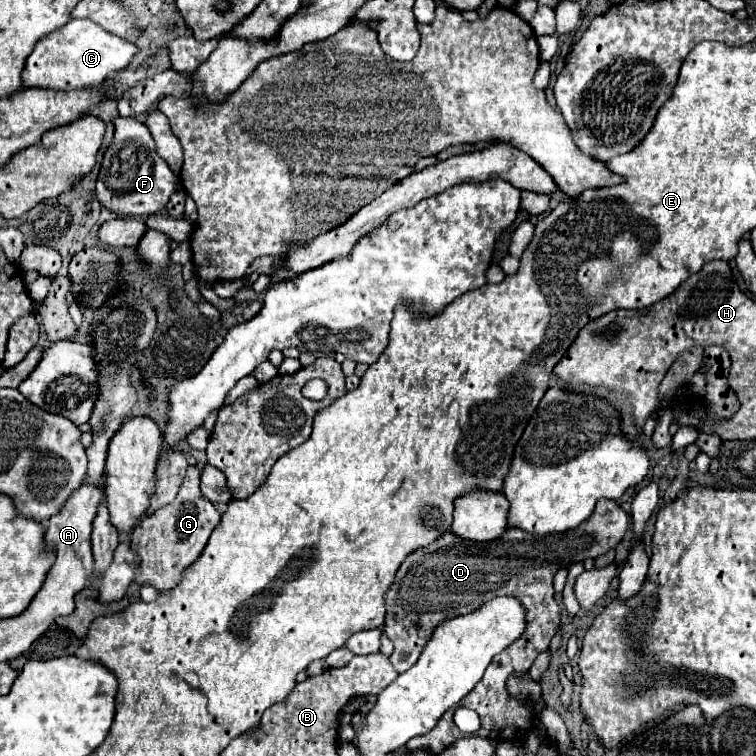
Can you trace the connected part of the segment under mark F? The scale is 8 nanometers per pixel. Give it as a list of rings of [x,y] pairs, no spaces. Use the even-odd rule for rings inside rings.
[[[114,119],[116,133],[112,145],[104,153],[104,163],[96,181],[98,201],[120,217],[142,217],[162,211],[174,191],[180,189],[178,175],[156,153],[154,139],[144,123],[138,119]]]

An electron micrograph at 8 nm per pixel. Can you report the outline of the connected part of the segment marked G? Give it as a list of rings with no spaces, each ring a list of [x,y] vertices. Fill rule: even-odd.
[[[188,467],[178,497],[154,515],[142,519],[142,523],[132,531],[130,547],[140,557],[134,571],[134,581],[140,587],[150,585],[160,593],[174,589],[182,581],[184,571],[202,555],[212,531],[218,525],[220,513],[200,493],[200,469]]]

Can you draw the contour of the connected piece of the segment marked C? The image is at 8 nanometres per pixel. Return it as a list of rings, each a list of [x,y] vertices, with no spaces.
[[[72,19],[62,29],[52,31],[36,43],[34,51],[26,59],[22,83],[24,87],[50,87],[64,91],[98,85],[114,73],[122,71],[136,53],[138,47],[134,43],[128,43],[122,37],[104,31],[96,23],[90,23],[90,19]]]

